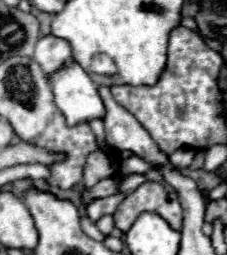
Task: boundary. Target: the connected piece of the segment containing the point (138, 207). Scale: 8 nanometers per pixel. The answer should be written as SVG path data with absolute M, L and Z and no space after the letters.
M146 182L138 190L134 190L114 212L114 222L122 232L128 232L128 226L142 212L160 214L174 230L182 228L182 206L178 202L178 194L162 184Z

